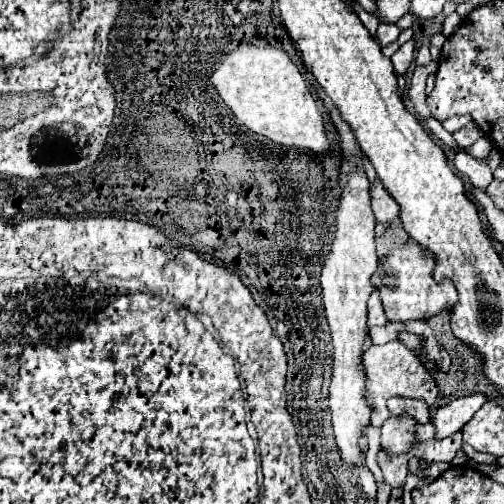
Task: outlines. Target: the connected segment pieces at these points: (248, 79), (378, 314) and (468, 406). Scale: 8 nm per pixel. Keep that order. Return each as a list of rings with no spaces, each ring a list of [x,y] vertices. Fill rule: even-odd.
[[[242,44],[236,50],[232,50],[220,64],[218,70],[212,72],[210,82],[214,84],[216,92],[222,94],[222,100],[226,106],[234,112],[234,116],[244,124],[248,130],[262,134],[270,138],[272,142],[278,142],[282,146],[290,148],[306,148],[314,152],[326,152],[328,140],[324,134],[324,122],[316,108],[316,100],[312,98],[310,90],[306,88],[306,80],[300,74],[300,68],[288,58],[288,54],[274,46],[254,46],[254,44]]]
[[[372,292],[370,300],[368,300],[368,328],[382,326],[384,322],[386,322],[386,318],[382,314],[382,304],[378,302],[378,292]]]
[[[474,394],[474,396],[452,400],[450,404],[438,408],[430,420],[436,428],[436,438],[444,439],[460,431],[484,402],[486,396]]]

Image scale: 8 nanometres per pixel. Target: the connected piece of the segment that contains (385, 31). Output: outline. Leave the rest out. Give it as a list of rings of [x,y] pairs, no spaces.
[[[382,22],[382,24],[378,26],[376,34],[374,34],[374,38],[378,40],[378,44],[380,44],[380,46],[388,46],[388,44],[396,42],[396,40],[398,40],[398,36],[400,36],[398,26],[396,26],[396,24],[386,24],[386,22]]]

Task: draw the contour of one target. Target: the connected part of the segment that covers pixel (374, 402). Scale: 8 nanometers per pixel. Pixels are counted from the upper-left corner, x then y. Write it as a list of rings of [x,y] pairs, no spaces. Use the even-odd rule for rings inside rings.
[[[392,340],[382,346],[370,346],[362,356],[362,364],[366,374],[366,400],[372,408],[372,418],[370,418],[372,426],[382,426],[382,422],[390,418],[386,402],[392,396],[404,396],[404,398],[430,396],[427,400],[431,399],[431,405],[436,405],[438,391],[434,376],[422,362],[418,362],[416,354],[410,352],[402,342]]]

